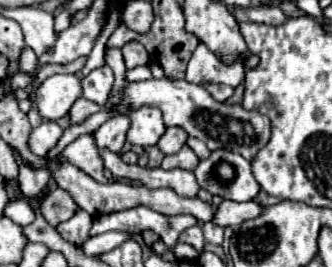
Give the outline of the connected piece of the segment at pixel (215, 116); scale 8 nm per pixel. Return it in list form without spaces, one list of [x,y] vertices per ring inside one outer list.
[[[148,79],[138,83],[126,83],[126,87],[120,93],[120,101],[112,105],[112,111],[130,115],[130,111],[136,111],[138,107],[158,107],[164,113],[164,125],[178,125],[188,135],[204,141],[210,151],[216,149],[228,149],[234,153],[240,153],[244,159],[252,159],[270,139],[270,121],[266,115],[258,111],[246,111],[242,105],[226,105],[200,87],[192,85],[188,81],[170,81],[170,79]]]

